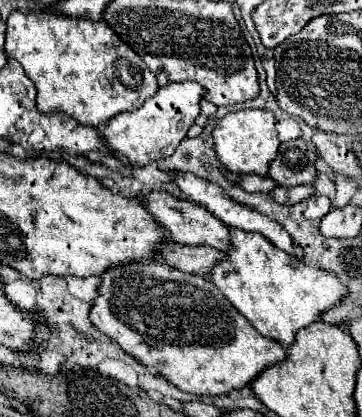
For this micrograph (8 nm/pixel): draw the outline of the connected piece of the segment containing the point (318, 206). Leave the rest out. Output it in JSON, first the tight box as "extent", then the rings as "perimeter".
{"extent":[304,195,332,221],"perimeter":[[[312,195],[312,197],[306,201],[304,217],[310,219],[310,221],[322,219],[330,209],[332,209],[332,205],[330,205],[330,199],[328,199],[328,197],[324,197],[324,195]]]}

